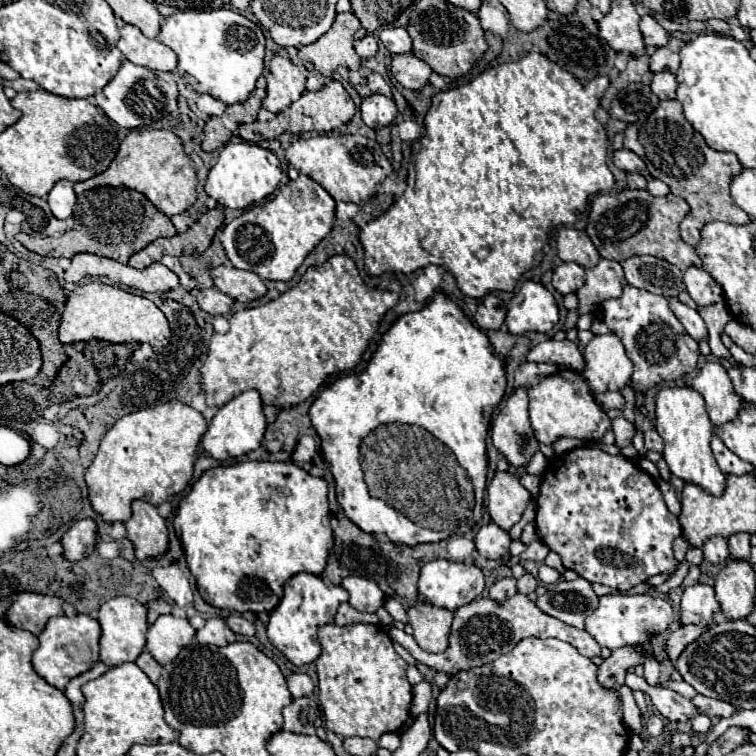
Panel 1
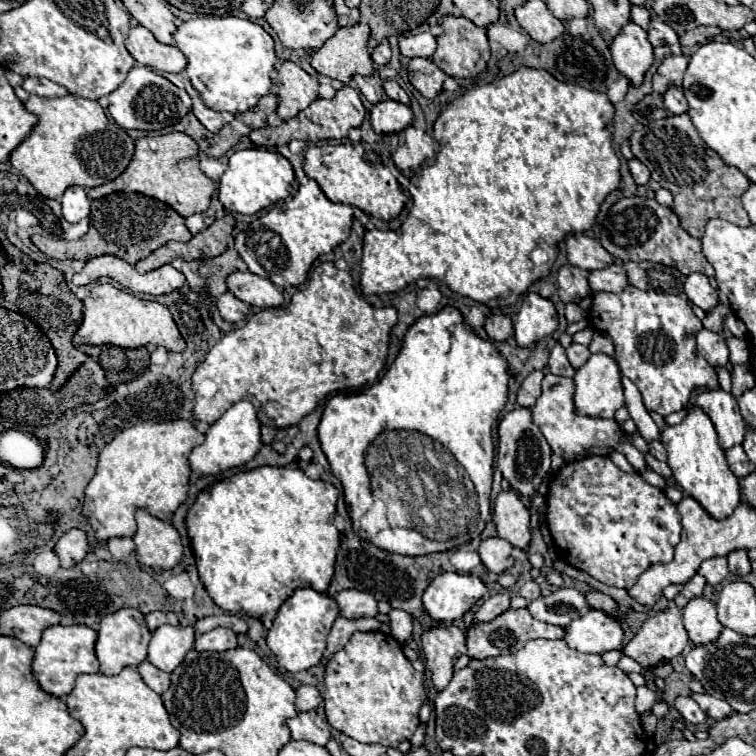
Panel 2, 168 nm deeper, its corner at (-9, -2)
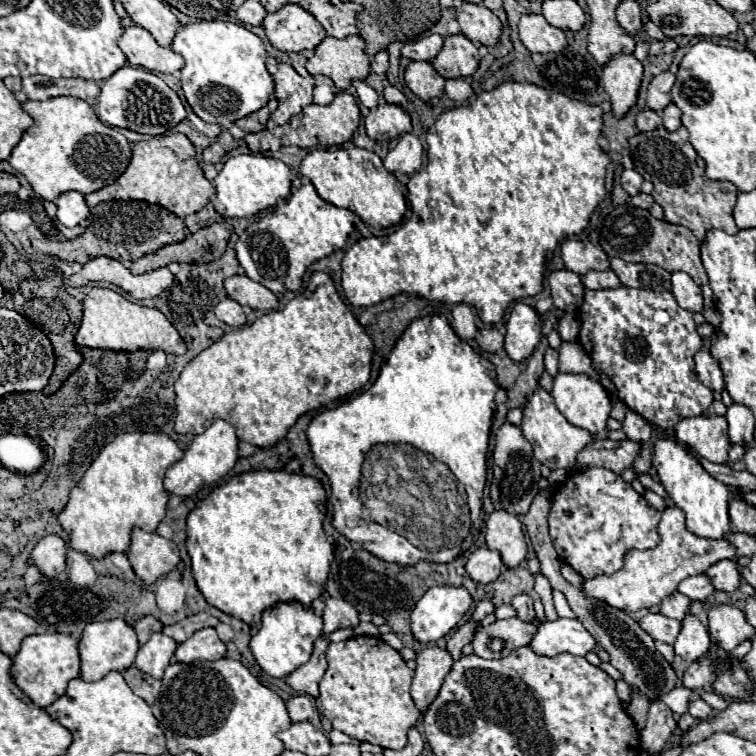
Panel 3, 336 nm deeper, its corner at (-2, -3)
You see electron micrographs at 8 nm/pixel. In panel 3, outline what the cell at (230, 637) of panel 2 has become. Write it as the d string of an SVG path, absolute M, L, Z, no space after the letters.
M202 628L192 638L178 644L174 656L186 664L192 660L218 660L226 656L226 646L214 628Z

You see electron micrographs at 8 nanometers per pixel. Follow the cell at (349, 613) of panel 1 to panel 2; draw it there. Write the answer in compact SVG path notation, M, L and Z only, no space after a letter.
M339 617L331 631L329 631L329 637L327 637L327 649L323 653L323 659L319 663L319 673L325 673L325 667L327 663L331 661L331 657L345 647L345 643L349 641L349 637L355 633L355 631L377 631L381 627L381 623L377 619L345 619L345 617Z

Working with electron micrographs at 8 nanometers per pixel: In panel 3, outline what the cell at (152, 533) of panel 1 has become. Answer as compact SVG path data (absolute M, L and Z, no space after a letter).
M142 528L132 530L132 542L126 552L134 572L146 582L154 584L160 576L172 572L180 560L178 548L172 540L146 532Z

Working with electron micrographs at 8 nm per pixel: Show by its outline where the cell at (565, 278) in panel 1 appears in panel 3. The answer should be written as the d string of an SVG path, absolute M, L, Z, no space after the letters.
M554 270L548 276L548 284L556 308L560 308L562 312L578 312L584 294L584 284L578 274L570 270Z

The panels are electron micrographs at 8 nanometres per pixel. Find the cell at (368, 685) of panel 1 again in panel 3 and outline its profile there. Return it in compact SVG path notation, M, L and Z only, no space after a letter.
M352 636L344 642L332 642L326 660L328 670L320 680L318 704L322 714L332 722L332 728L358 742L402 750L408 728L422 716L410 696L414 670L406 666L390 644L374 636Z

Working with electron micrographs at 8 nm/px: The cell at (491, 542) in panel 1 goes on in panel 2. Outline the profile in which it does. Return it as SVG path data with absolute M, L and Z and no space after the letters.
M489 537L489 539L485 539L479 545L479 549L477 549L477 553L479 553L481 563L485 565L485 569L491 571L491 573L497 573L497 575L505 573L505 571L509 571L513 567L515 559L511 557L511 551L513 551L511 543L507 543L501 537Z

